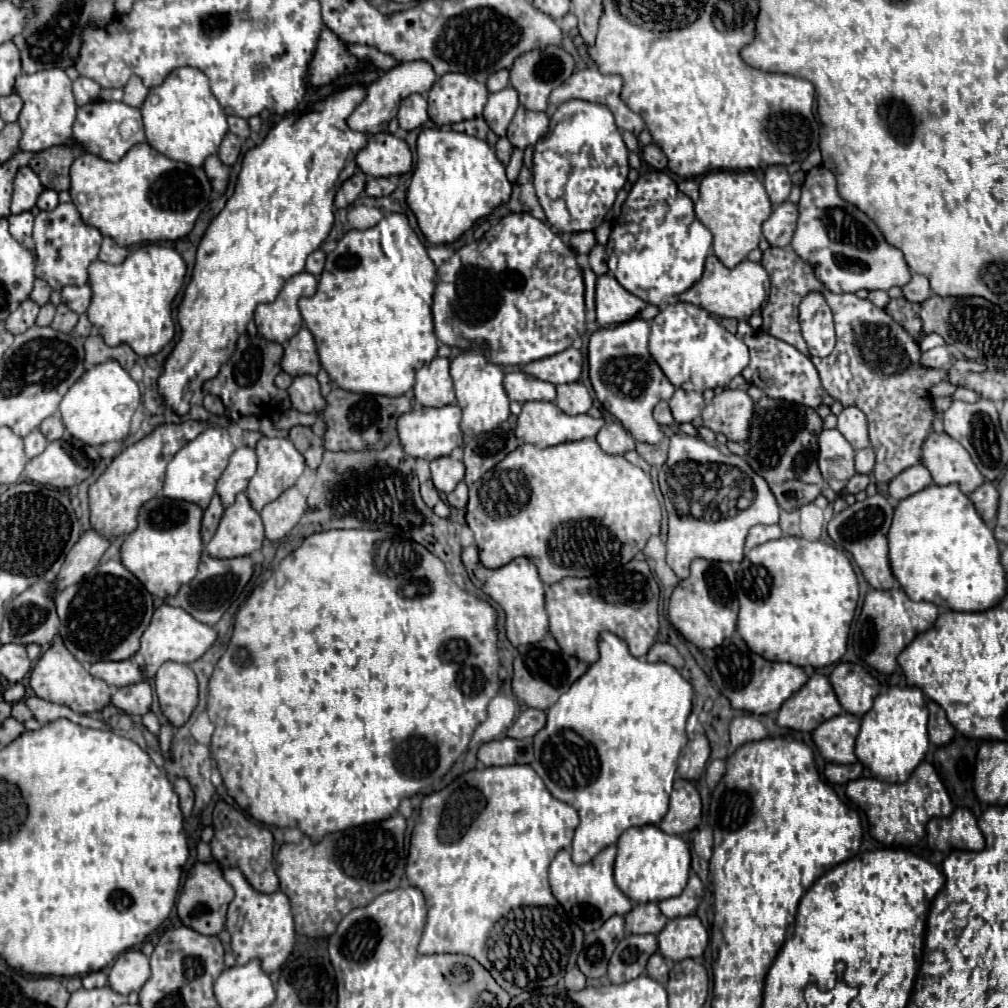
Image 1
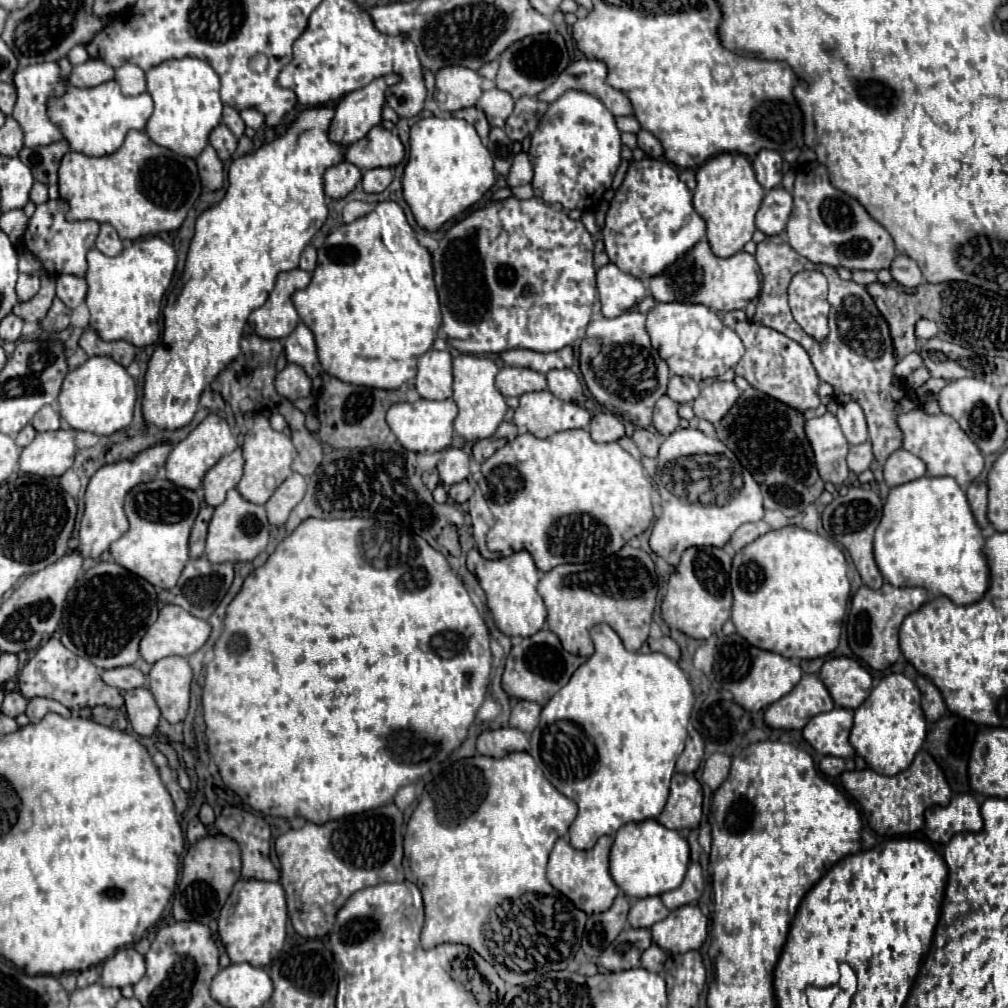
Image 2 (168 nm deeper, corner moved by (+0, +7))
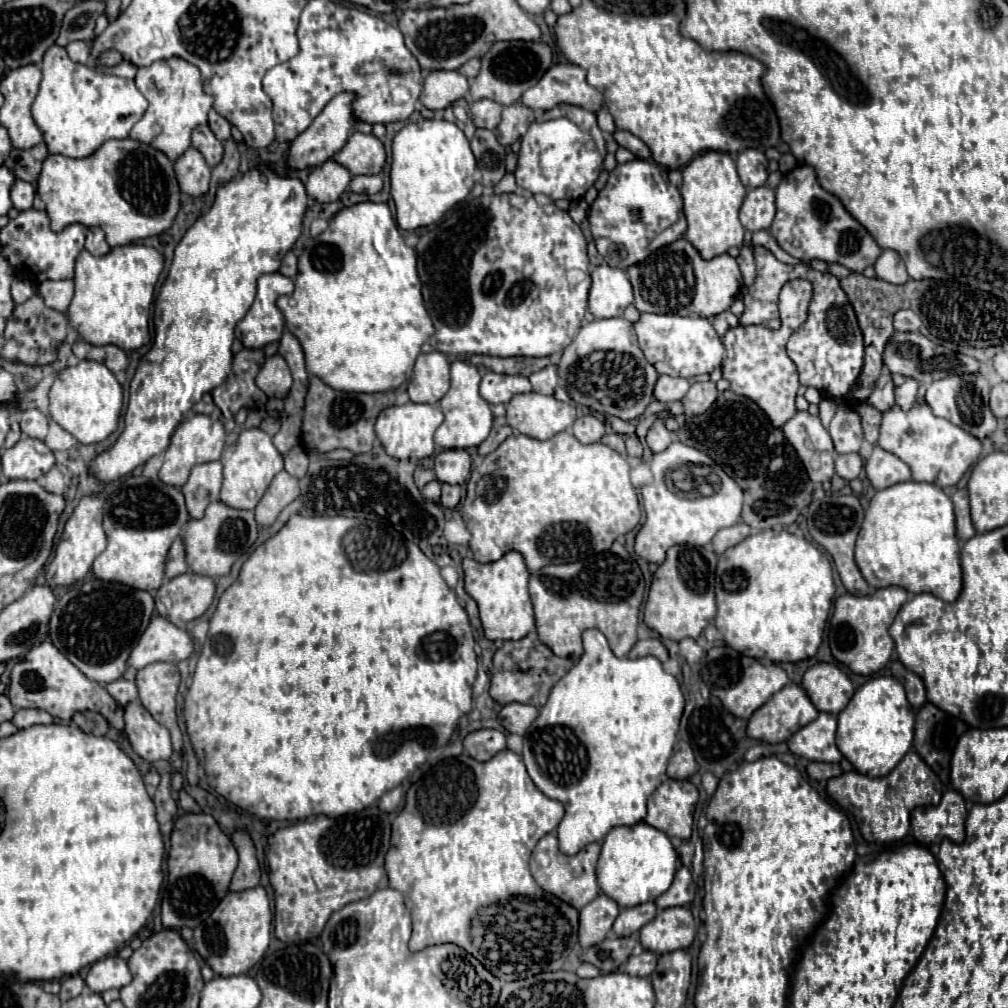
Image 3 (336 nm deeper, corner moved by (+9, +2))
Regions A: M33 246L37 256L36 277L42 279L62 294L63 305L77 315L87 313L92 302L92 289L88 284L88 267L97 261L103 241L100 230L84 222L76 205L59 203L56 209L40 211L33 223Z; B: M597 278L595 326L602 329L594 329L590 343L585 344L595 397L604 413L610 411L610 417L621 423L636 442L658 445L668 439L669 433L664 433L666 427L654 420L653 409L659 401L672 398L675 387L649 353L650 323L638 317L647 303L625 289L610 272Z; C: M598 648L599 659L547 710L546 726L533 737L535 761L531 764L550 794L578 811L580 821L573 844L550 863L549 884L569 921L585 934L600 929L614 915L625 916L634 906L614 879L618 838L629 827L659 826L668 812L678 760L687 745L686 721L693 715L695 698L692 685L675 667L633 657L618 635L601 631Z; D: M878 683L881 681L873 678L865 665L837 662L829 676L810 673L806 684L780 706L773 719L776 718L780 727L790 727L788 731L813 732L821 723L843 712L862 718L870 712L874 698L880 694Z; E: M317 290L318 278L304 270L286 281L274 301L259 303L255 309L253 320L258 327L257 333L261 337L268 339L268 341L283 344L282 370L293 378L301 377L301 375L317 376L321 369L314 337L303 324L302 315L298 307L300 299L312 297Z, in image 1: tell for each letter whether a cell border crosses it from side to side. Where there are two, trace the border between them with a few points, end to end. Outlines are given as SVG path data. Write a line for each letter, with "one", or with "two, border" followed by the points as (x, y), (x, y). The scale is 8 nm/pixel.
A: two, border (87, 284), (67, 285), (62, 290), (62, 293)
B: two, border (637, 317), (634, 316), (613, 327), (602, 329)
C: two, border (616, 844), (606, 846), (591, 860), (583, 863), (575, 862), (570, 857), (570, 850)
D: two, border (829, 676), (829, 682), (843, 711)
E: two, border (304, 325), (293, 335), (283, 344)

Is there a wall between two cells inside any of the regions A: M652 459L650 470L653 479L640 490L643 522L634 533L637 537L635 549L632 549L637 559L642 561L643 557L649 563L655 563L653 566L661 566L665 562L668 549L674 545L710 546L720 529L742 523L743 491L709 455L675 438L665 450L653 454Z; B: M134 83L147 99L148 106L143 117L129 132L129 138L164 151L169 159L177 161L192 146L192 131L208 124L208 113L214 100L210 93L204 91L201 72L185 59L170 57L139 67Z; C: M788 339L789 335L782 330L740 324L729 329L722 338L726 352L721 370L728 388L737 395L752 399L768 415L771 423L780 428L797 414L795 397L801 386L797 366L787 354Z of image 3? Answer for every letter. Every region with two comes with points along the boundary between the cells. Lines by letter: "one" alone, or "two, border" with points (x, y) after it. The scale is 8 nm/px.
A: one
B: one
C: one

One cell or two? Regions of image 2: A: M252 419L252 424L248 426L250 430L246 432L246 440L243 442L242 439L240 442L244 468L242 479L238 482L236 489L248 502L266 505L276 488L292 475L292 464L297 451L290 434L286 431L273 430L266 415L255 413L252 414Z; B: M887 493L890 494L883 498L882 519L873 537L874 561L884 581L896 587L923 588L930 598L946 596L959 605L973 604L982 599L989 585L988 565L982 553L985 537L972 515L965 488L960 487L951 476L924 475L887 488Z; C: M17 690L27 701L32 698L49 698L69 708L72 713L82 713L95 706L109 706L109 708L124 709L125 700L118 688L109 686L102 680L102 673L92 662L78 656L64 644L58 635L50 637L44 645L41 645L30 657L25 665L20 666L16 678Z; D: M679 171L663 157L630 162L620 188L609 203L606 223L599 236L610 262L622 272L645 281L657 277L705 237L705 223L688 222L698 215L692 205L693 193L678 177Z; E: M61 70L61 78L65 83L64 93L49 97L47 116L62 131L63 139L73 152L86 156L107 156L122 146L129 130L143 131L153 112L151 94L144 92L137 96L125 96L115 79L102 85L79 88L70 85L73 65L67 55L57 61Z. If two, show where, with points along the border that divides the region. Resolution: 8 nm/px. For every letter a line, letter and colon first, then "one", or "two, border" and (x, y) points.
A: one
B: one
C: one
D: one
E: one

